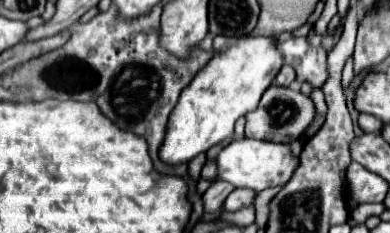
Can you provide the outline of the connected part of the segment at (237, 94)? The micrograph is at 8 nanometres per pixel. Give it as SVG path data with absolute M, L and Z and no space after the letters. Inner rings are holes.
M246 35L238 39L236 45L216 53L182 91L178 105L170 115L168 133L160 149L162 161L170 165L186 163L198 153L208 151L212 145L234 135L236 119L258 107L262 93L272 85L284 65L282 59L284 57L276 47L276 37L264 35Z

